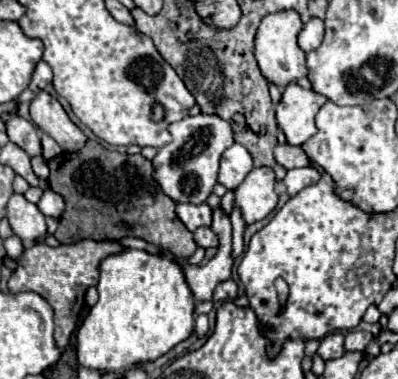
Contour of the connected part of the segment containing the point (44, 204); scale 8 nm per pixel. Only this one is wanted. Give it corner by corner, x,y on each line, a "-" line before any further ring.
46,190
42,194
42,198
40,198
37,206
45,216
52,216
52,218
60,218
60,214
64,212
64,200
62,200
62,196
56,194
56,192
52,192
52,190

